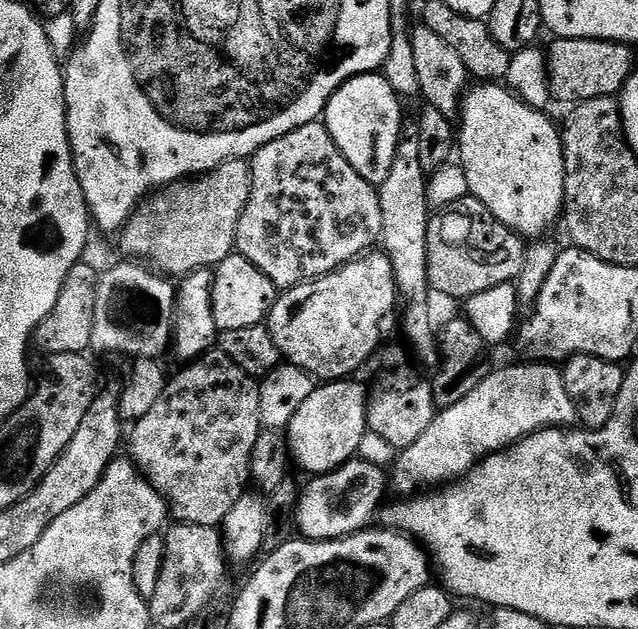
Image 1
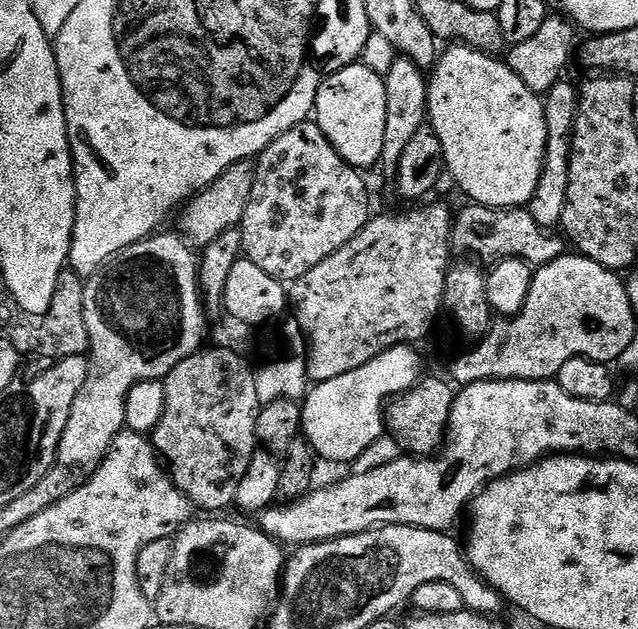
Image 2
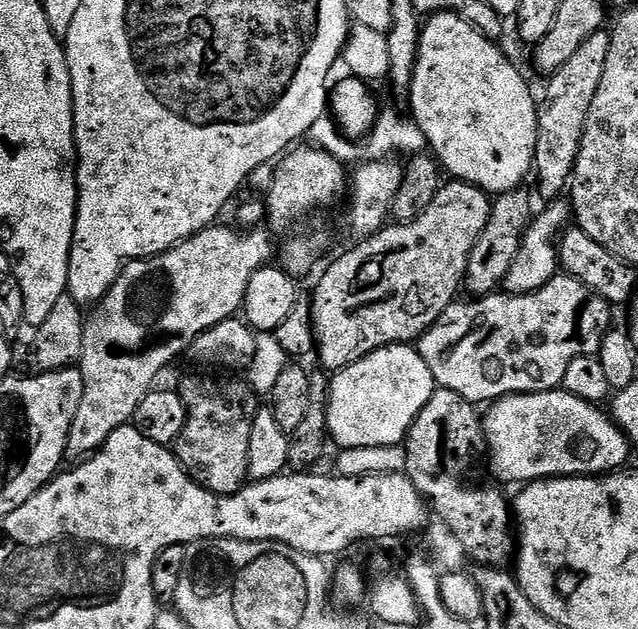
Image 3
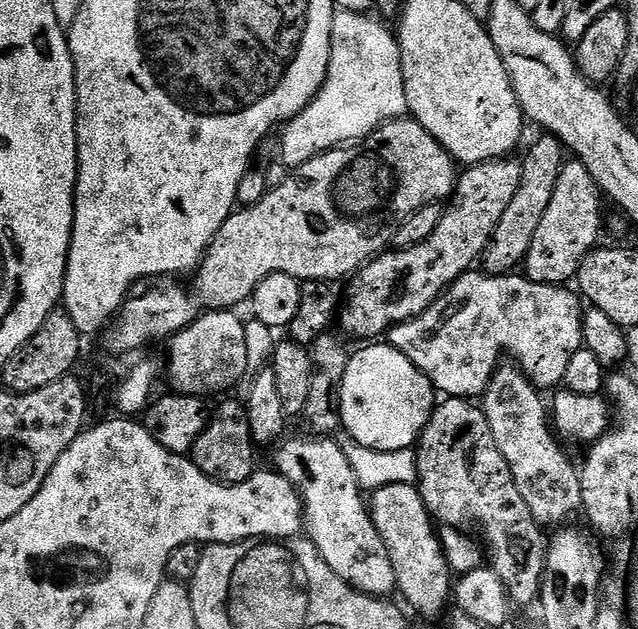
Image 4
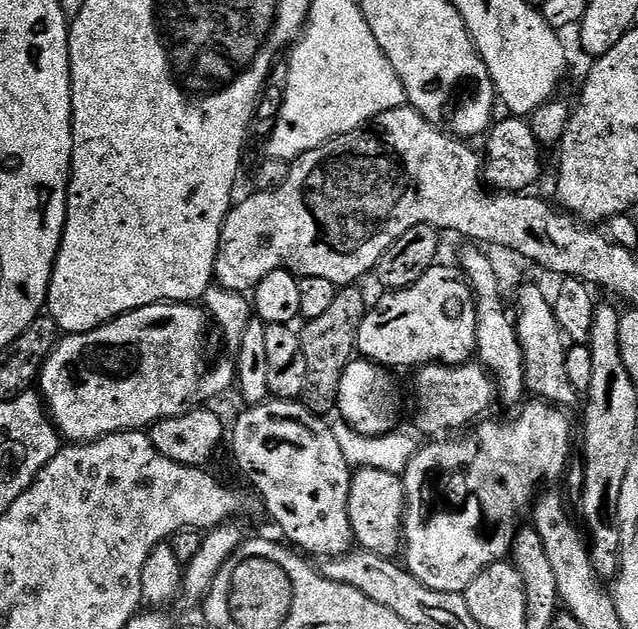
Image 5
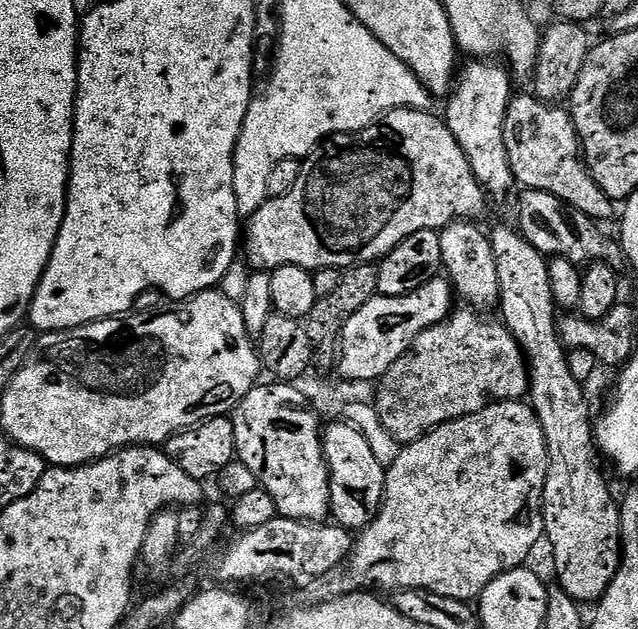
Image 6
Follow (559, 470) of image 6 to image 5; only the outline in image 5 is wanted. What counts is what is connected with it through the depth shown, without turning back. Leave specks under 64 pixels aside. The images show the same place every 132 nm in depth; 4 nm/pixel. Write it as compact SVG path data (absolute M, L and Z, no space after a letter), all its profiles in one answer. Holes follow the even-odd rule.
M526 283L515 293L514 323L516 333L524 355L524 373L528 383L528 392L553 406L572 410L578 400L574 386L570 386L570 377L566 374L566 337L560 331L558 318L552 309L552 302L538 290L538 286Z

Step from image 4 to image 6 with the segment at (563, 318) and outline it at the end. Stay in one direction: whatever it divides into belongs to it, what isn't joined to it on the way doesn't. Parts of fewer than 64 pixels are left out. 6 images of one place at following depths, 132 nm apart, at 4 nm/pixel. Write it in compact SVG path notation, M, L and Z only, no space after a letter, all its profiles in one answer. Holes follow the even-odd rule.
M437 278L426 282L418 290L405 296L377 295L362 310L358 310L346 322L340 335L338 349L339 375L345 380L364 379L379 381L411 348L418 334L438 322L442 322L453 311L454 289L447 279Z

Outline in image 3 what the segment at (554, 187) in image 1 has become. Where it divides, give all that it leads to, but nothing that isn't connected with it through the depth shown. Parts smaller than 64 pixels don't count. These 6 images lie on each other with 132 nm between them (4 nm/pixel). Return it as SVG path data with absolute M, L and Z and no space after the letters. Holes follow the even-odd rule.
M438 12L427 17L426 23L420 29L420 49L418 50L418 59L416 60L416 69L414 70L414 78L412 79L412 90L410 99L412 99L411 119L420 128L420 136L428 139L431 155L442 165L443 171L448 172L449 177L455 178L457 181L472 184L476 188L480 188L483 192L489 194L503 194L506 192L515 192L521 187L520 184L534 168L536 158L536 139L538 138L538 100L532 97L532 92L528 89L528 84L524 81L524 76L504 57L504 52L500 49L499 43L487 40L482 33L474 30L474 26L470 26L462 18L458 18L452 12Z

